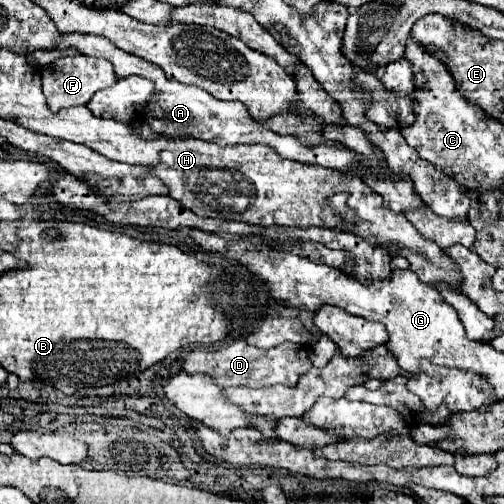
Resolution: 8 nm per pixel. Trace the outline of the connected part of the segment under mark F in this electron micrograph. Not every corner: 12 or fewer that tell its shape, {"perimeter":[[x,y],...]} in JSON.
{"perimeter":[[55,60],[41,70],[51,112],[85,106],[117,84],[109,60]]}

